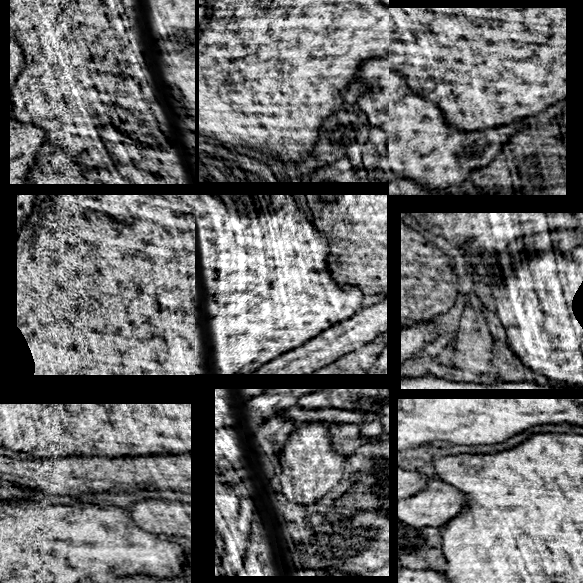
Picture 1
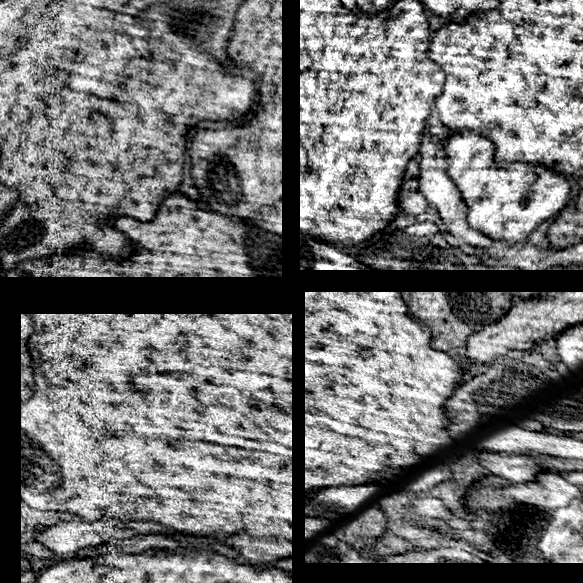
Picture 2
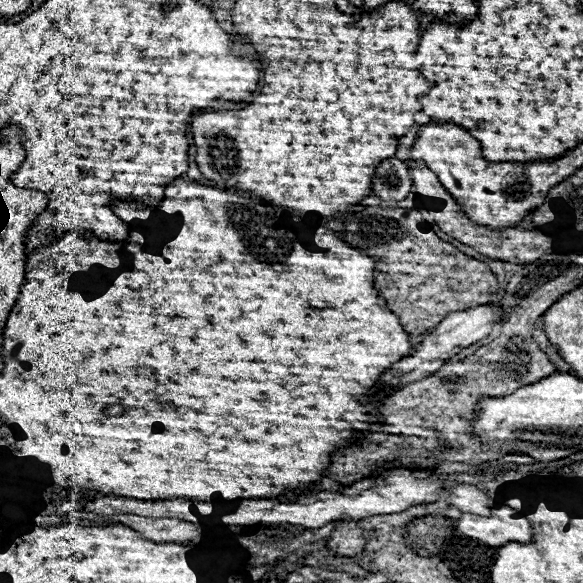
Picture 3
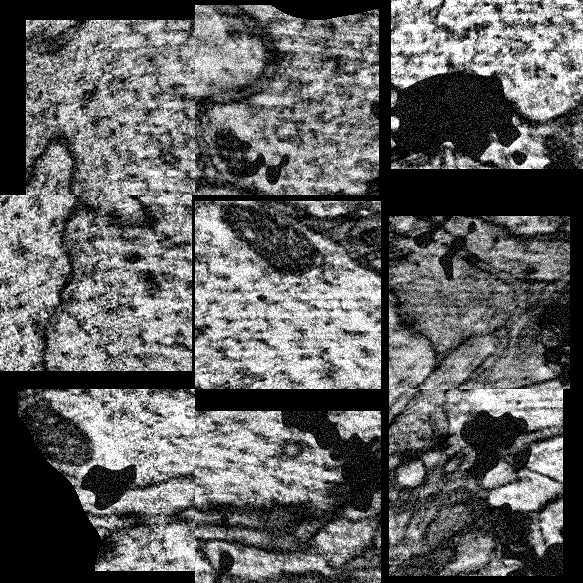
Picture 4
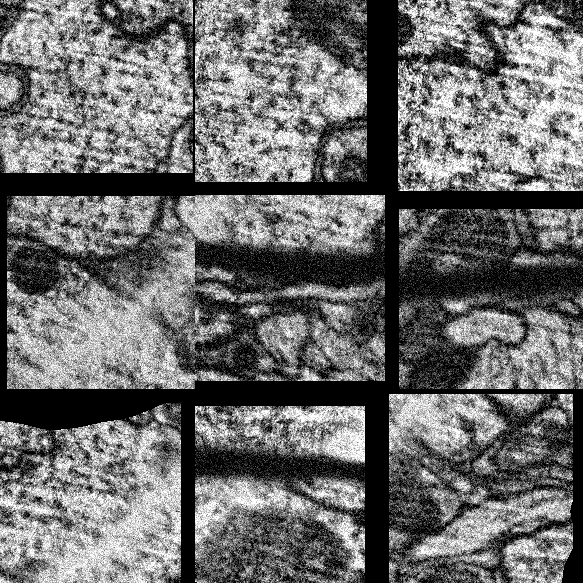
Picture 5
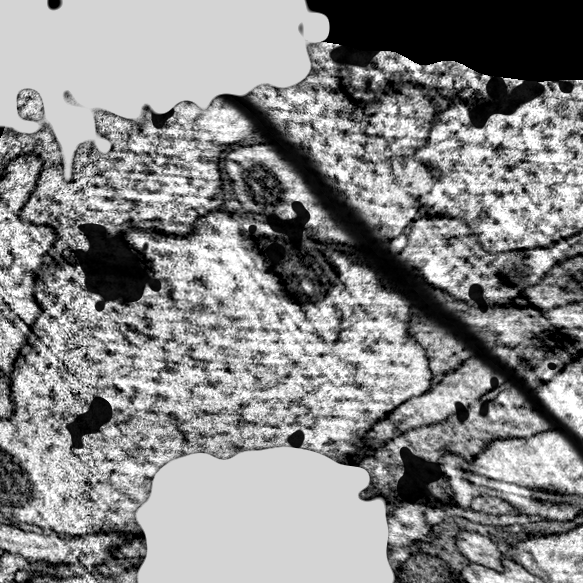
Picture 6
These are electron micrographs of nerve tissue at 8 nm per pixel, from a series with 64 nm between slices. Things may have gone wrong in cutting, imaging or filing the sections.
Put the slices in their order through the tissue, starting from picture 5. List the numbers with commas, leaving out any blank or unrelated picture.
5, 2, 3, 6, 4, 1

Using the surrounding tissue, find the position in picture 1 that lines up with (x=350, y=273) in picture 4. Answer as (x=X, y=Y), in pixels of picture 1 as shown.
(x=298, y=227)

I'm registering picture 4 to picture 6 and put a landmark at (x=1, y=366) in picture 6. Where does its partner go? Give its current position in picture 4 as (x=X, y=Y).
(x=35, y=332)

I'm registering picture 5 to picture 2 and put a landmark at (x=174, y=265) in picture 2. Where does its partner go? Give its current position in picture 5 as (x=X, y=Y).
(x=529, y=79)

